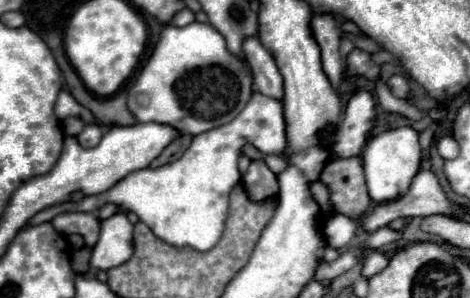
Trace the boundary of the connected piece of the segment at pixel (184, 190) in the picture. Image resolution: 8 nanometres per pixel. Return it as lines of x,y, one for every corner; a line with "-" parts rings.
254,92
248,106
228,124
218,126
216,130
208,130
198,134
190,148
182,158
160,166
160,168
144,168
128,174
110,190
86,196
82,202
64,202
36,214
24,228
32,224
50,222
60,212
80,210
80,212
96,212
102,204
116,204
124,210
134,210
138,218
164,242
178,248
194,248
198,252
206,252
214,248
222,236
224,220
228,212
228,194
236,186
238,156
242,154
242,144
250,142
262,154
282,154
286,148
286,124
284,124
284,108
280,100
268,98
260,92

